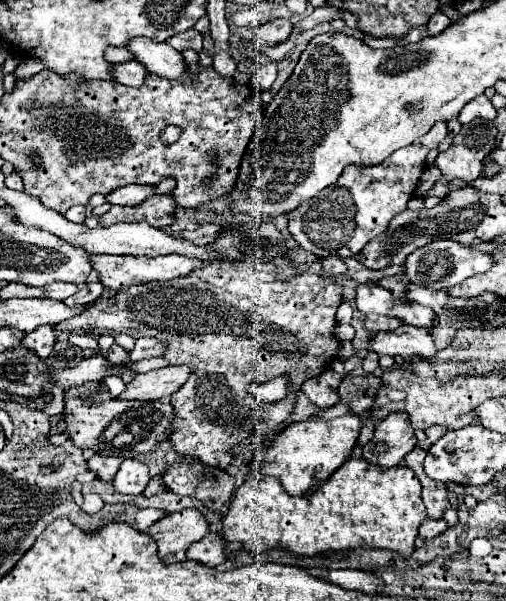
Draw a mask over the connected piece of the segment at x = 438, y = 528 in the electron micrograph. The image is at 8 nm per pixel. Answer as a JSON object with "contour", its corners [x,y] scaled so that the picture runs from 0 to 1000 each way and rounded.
{"contour":[[[842,864],[842,870],[830,877],[830,894],[834,897],[854,897],[854,894],[866,894],[870,887],[877,887],[885,880],[881,867],[870,864],[870,867],[858,867],[858,864]]]}

